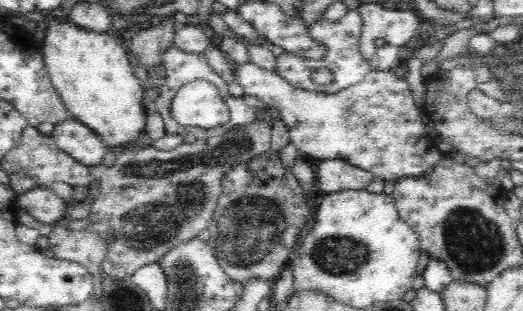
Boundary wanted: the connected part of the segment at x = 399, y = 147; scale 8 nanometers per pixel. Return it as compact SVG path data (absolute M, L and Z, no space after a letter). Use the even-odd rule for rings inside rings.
M231 63L231 69L244 95L257 97L270 108L280 112L283 122L290 132L290 141L299 151L299 154L316 159L344 159L350 165L365 169L386 181L396 181L402 177L418 177L432 169L444 155L435 152L433 145L428 141L422 111L414 104L412 92L406 81L388 71L371 71L357 85L339 93L309 93L300 88L294 88L289 81L284 80L274 71L248 63Z

